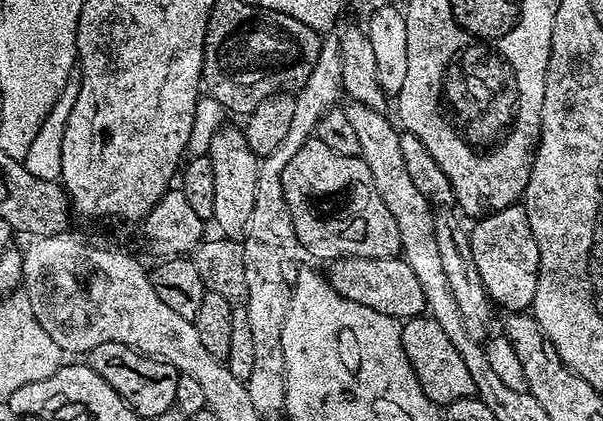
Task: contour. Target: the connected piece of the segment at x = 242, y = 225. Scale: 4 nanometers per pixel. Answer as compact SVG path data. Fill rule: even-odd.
M224 125L215 132L213 138L206 144L206 154L213 161L213 181L215 183L213 211L214 226L220 227L227 237L239 237L244 234L249 225L249 217L253 213L253 201L257 194L257 173L259 172L260 156L249 149L249 141L238 126Z

